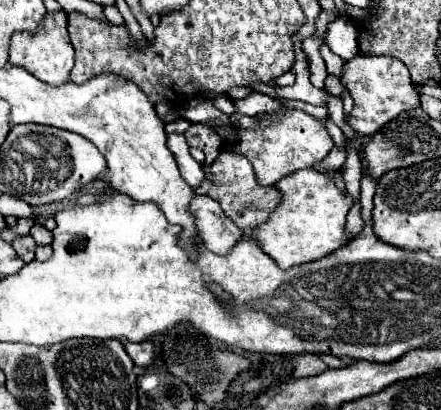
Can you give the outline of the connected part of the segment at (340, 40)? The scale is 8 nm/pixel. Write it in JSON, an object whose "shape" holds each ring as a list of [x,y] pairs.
{"shape":[[[340,16],[336,18],[324,36],[324,42],[328,48],[338,54],[342,60],[350,60],[352,56],[358,54],[358,42],[356,42],[356,28],[350,18]]]}

